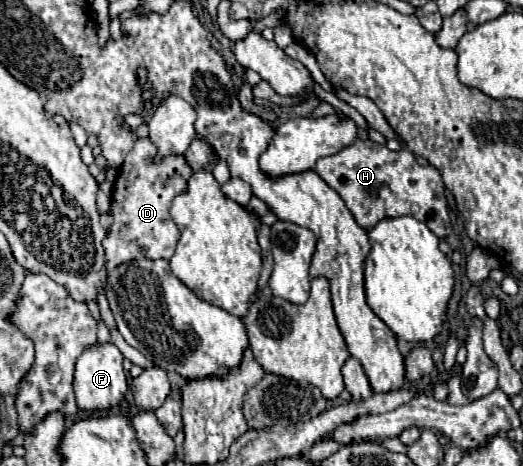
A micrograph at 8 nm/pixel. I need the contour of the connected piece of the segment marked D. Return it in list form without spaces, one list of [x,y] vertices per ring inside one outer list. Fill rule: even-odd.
[[[137,139],[129,155],[125,157],[119,177],[113,187],[111,211],[113,225],[105,237],[105,269],[113,269],[125,261],[133,259],[171,259],[175,253],[175,245],[179,241],[179,229],[169,217],[169,207],[175,195],[187,189],[187,179],[193,169],[187,165],[185,157],[173,155],[161,159],[161,163],[153,163],[157,149],[149,139]]]

